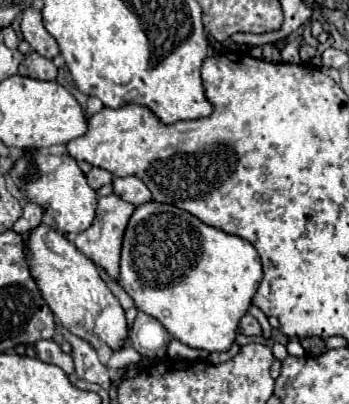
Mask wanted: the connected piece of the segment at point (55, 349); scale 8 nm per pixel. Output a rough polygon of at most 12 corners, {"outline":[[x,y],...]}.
{"outline":[[38,341],[38,359],[58,365],[68,375],[72,357],[54,341]]}

